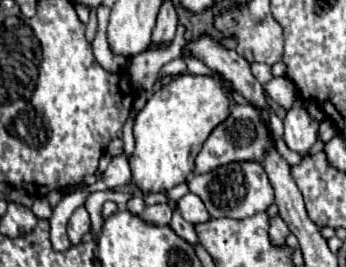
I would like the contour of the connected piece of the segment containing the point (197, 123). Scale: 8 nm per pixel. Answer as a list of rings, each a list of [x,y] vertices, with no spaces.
[[[180,75],[148,99],[134,121],[136,147],[130,155],[132,183],[144,195],[158,191],[166,193],[186,181],[190,167],[194,167],[194,155],[198,155],[210,131],[228,115],[228,89],[232,89],[230,83],[220,75]]]

